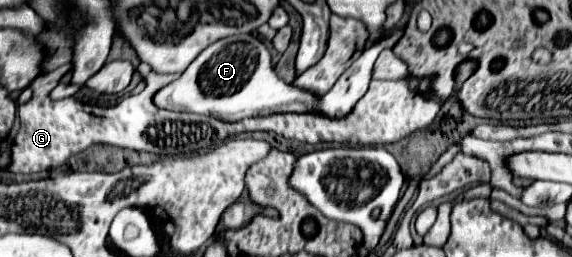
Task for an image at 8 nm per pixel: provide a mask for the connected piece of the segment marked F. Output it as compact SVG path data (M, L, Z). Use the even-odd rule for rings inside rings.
M395 30L393 34L373 42L351 64L351 68L341 74L341 78L327 94L311 96L311 92L291 86L275 74L271 66L271 54L259 38L255 38L253 34L237 34L233 38L223 38L221 42L215 42L215 46L205 48L197 56L197 60L181 74L181 78L161 88L153 100L157 102L157 106L165 110L205 114L223 122L239 122L241 118L289 114L289 112L323 114L327 118L345 118L347 114L351 114L355 104L367 92L371 82L371 70L377 56L385 48L393 48L401 36L403 36L403 30Z

